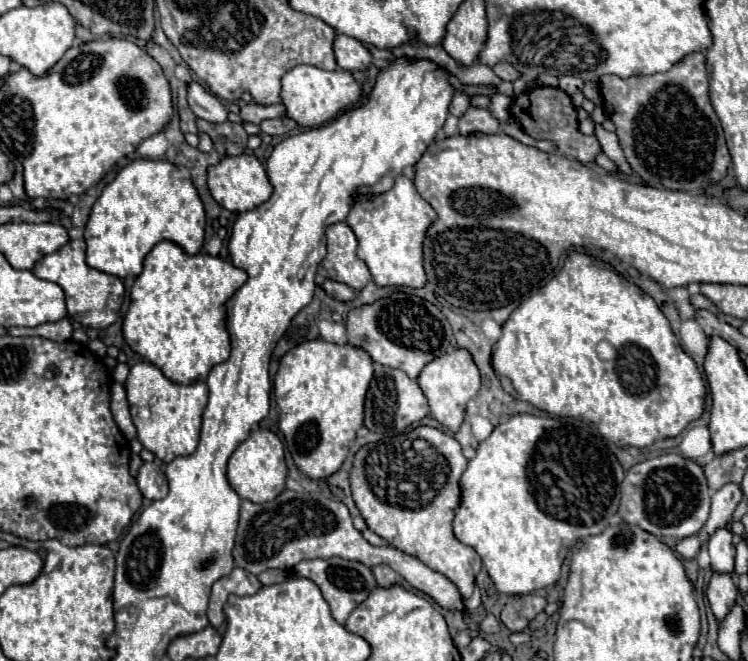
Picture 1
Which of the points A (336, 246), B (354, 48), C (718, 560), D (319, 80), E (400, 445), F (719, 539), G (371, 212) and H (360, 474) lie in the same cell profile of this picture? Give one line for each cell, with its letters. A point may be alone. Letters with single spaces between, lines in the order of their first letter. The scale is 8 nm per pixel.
A
B
C F
D
E H
G

